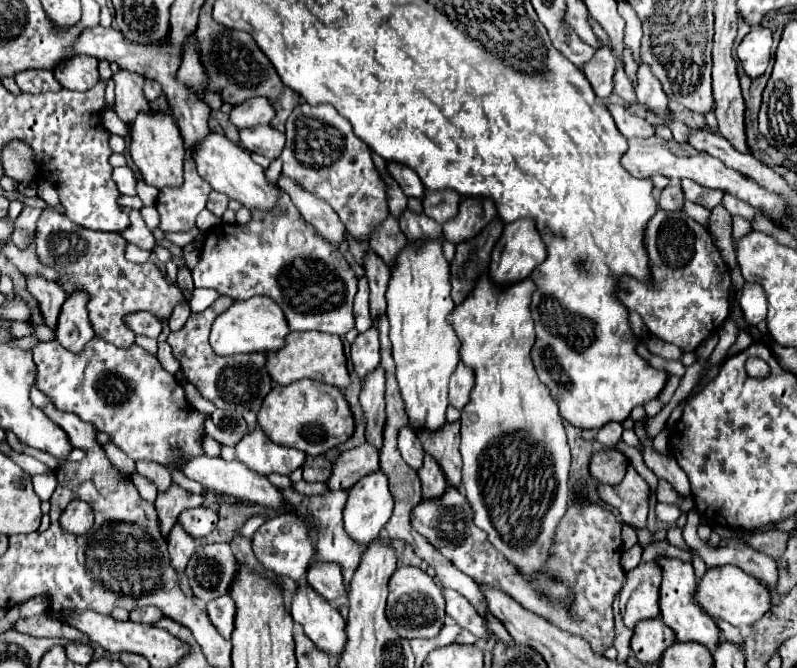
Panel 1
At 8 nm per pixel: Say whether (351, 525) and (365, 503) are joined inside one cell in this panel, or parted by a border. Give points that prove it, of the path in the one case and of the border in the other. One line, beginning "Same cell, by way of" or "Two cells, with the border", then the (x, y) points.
Same cell, by way of (356, 514)

